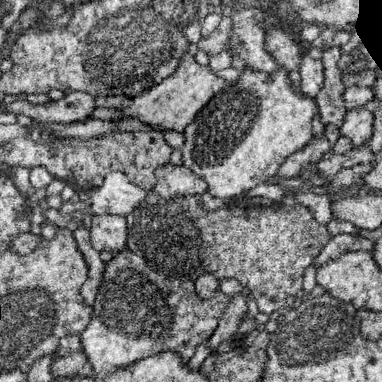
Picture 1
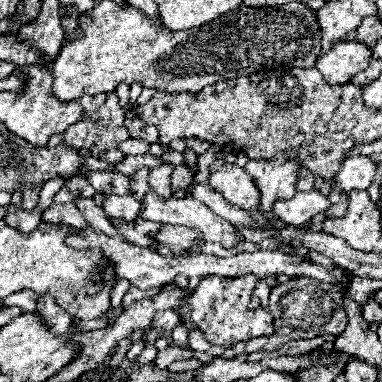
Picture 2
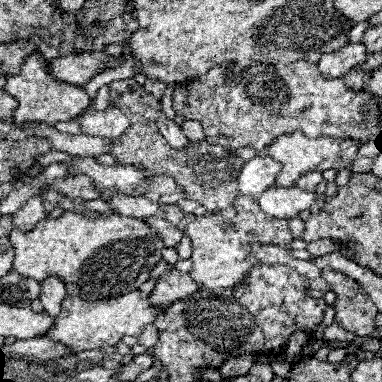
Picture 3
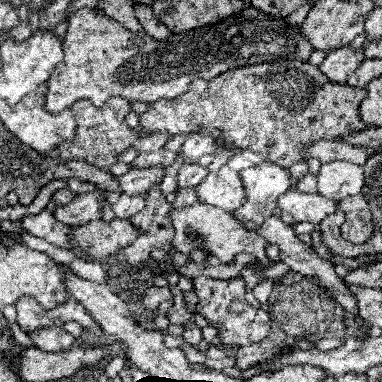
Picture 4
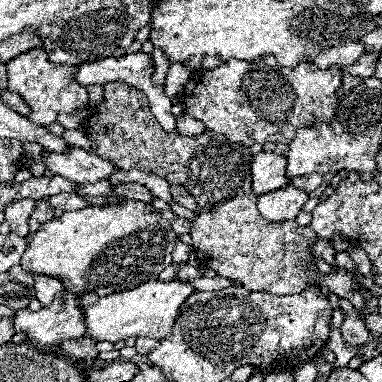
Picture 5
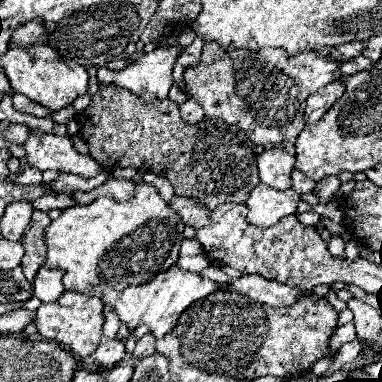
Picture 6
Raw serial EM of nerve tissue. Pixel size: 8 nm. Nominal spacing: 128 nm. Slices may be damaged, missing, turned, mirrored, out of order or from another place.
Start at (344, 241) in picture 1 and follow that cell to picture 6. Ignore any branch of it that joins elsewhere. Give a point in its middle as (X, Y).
(20, 102)

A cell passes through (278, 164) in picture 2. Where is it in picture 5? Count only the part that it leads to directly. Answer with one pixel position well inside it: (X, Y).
(366, 117)

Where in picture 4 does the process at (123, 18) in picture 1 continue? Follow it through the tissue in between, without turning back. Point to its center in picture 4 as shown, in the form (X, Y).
(223, 302)

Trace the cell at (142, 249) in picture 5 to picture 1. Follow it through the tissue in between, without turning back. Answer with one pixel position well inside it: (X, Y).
(236, 141)

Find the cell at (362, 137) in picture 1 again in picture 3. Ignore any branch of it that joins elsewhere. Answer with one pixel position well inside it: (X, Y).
(26, 219)

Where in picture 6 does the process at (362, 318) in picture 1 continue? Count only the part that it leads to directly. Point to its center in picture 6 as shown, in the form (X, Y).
(26, 35)

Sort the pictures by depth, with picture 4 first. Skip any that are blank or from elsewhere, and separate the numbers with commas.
4, 2, 3, 5, 6, 1

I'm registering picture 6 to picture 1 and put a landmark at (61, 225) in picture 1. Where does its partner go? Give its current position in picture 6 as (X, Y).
(325, 184)

